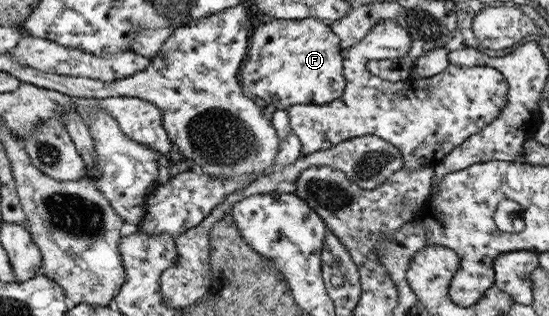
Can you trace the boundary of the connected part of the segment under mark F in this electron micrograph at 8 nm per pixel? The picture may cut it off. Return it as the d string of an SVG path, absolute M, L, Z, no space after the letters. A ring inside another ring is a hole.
M319 18L294 20L270 20L254 28L250 38L249 53L241 66L242 90L255 103L261 103L266 110L288 110L292 105L324 105L336 101L345 90L344 58L342 39L334 34L331 21Z

